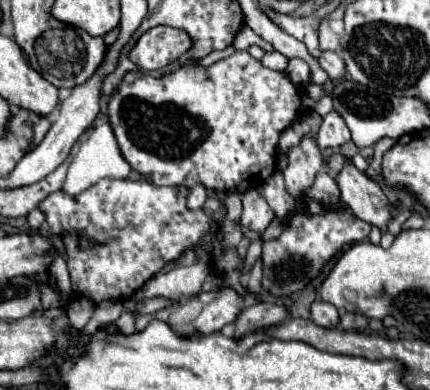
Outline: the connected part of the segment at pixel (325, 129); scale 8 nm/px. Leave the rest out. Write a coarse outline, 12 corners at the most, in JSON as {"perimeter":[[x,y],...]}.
{"perimeter":[[337,111],[323,117],[317,133],[319,149],[339,147],[351,133]]}

